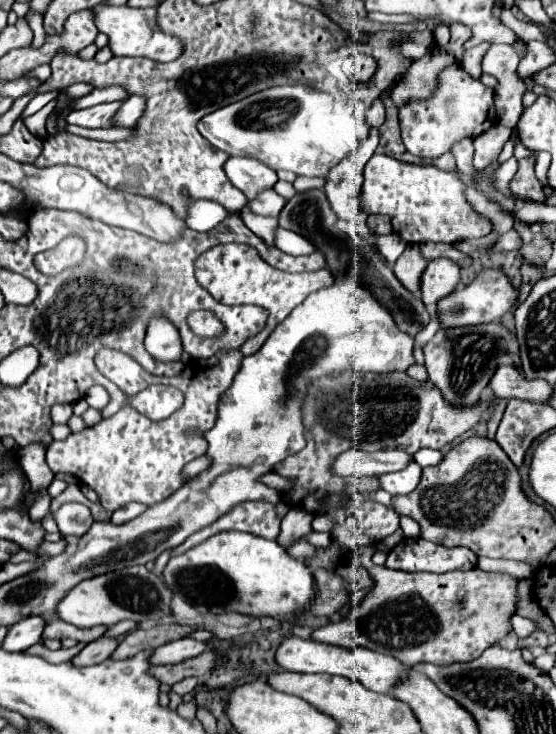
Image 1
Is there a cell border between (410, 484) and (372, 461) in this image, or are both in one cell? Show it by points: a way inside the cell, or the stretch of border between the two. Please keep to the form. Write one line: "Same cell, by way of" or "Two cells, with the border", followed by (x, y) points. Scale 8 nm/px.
Two cells, with the border (378, 475), (400, 472), (401, 470), (408, 468), (408, 465), (411, 465), (414, 462)

